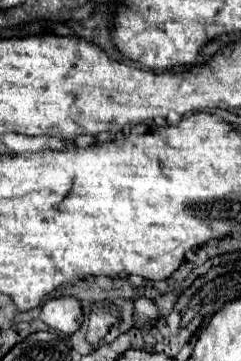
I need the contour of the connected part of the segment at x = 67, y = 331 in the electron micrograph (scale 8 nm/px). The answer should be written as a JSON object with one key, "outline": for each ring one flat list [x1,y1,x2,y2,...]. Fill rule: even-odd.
{"outline":[[53,297,41,307,41,321,59,335,73,335,83,323,83,309,75,297]]}

